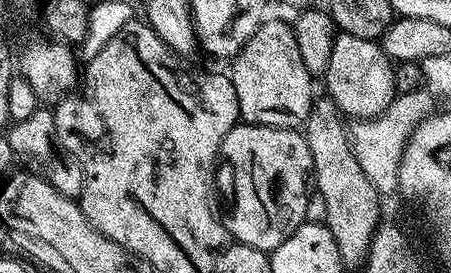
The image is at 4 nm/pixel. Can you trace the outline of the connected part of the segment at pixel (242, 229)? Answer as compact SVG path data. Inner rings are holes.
M239 122L235 124L232 130L228 130L226 136L223 136L221 155L224 157L225 163L227 160L227 162L234 167L234 209L230 212L230 220L228 216L229 235L239 244L247 244L267 254L273 252L274 249L280 247L301 224L306 223L306 211L308 210L308 202L312 195L314 163L312 162L312 150L308 150L308 142L306 141L305 135L303 135L298 128L277 128L276 126Z

